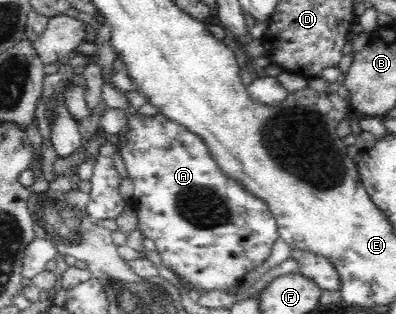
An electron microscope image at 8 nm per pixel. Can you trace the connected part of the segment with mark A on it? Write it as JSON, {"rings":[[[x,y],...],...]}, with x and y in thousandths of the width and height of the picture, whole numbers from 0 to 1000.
{"rings":[[[407,360],[381,373],[343,363],[323,382],[326,439],[303,478],[323,564],[338,586],[346,732],[381,758],[417,854],[467,889],[485,924],[578,924],[609,898],[624,866],[644,860],[684,809],[702,752],[697,694],[667,640],[619,608],[611,586],[558,548],[518,452],[472,408],[417,379]]]}

